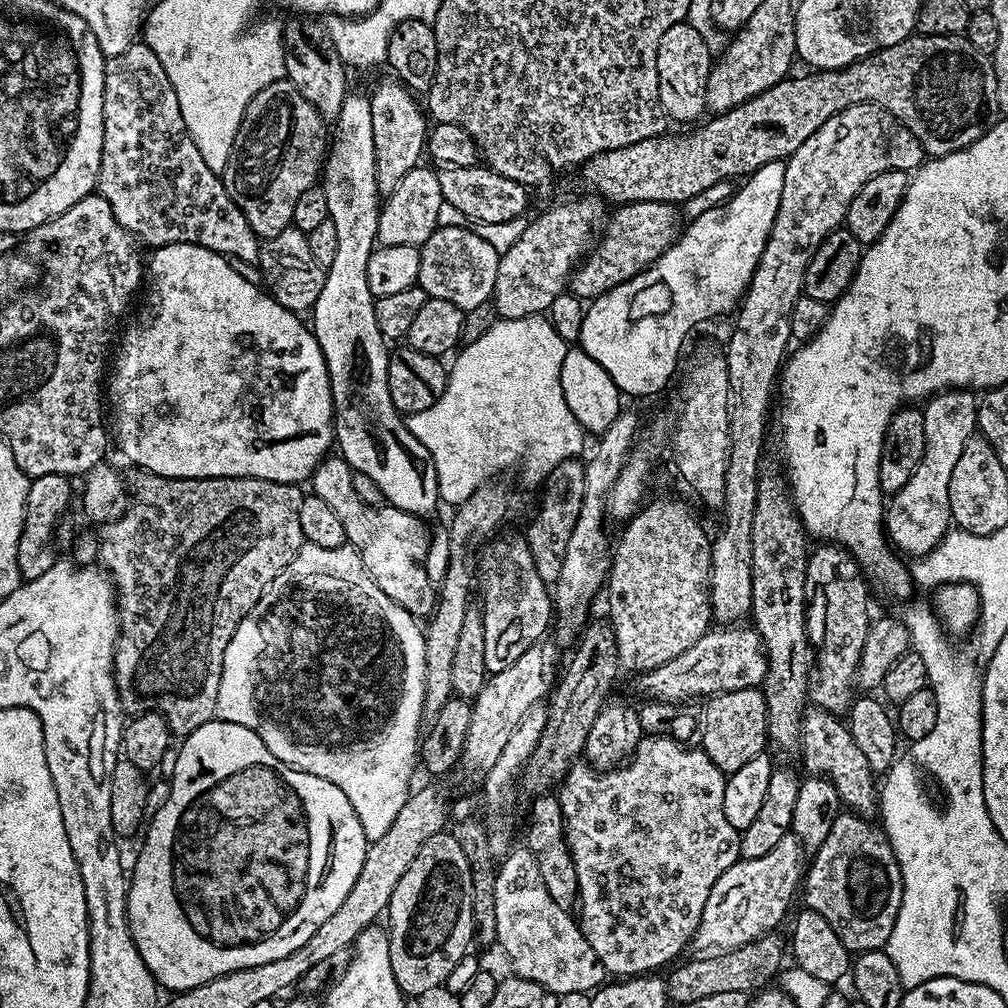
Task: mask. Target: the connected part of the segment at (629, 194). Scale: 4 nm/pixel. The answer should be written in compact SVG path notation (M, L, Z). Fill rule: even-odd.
M913 34L894 46L879 48L874 54L855 60L844 68L812 70L809 76L796 76L780 80L761 96L742 102L729 112L705 119L689 136L661 134L634 142L625 148L599 152L582 166L584 180L593 193L599 194L613 205L641 204L642 202L666 202L683 205L690 198L710 190L710 186L735 181L735 176L747 178L754 170L766 166L766 162L787 161L822 122L834 118L842 110L859 104L877 104L903 124L924 147L929 157L939 158L954 154L970 146L996 123L998 119L998 82L994 78L994 66L989 53L974 50L968 37L921 36Z

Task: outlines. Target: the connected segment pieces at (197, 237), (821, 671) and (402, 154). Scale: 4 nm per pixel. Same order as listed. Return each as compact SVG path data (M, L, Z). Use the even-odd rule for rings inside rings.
M132 43L122 54L105 59L102 118L104 158L107 162L100 165L95 191L110 202L114 218L130 235L136 237L141 245L149 244L152 250L167 244L202 242L205 248L231 254L241 265L259 265L261 241L254 234L250 222L246 222L246 214L242 214L230 198L223 179L210 170L202 154L198 154L198 146L194 146L186 130L186 122L178 106L178 94L162 62L158 62L158 54L154 54L147 44Z
M820 542L809 551L808 554L808 569L806 570L806 582L804 583L804 594L806 597L806 607L808 613L806 614L806 626L808 627L808 641L812 644L813 662L808 671L808 699L815 707L824 708L828 712L835 712L837 714L847 713L851 708L854 699L854 691L857 687L856 671L858 670L858 662L862 658L862 646L866 646L866 634L868 633L868 625L870 623L870 615L868 616L868 592L870 593L870 584L864 574L864 569L854 559L853 556L846 551L845 548L840 547L839 544L831 542Z
M395 78L382 81L370 92L370 99L370 119L374 122L375 180L381 197L386 198L397 189L398 182L405 174L419 165L419 158L423 157L426 148L430 124L421 101L419 104L416 101L419 99L408 85L401 84Z

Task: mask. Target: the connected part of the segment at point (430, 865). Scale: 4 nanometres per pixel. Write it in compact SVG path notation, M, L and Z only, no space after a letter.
M445 830L434 834L434 838L430 838L424 843L422 850L418 850L418 858L414 858L414 862L410 862L410 870L406 870L406 874L402 874L402 878L398 878L398 886L394 886L394 894L386 909L387 920L386 931L390 942L390 966L394 970L394 978L398 982L400 991L404 993L405 997L417 998L426 990L443 985L448 979L450 970L454 970L454 966L458 966L462 957L469 955L468 943L471 945L474 940L472 931L472 871L470 870L470 862L466 862L466 854L462 854L462 846L458 846L458 842L452 837L451 831Z

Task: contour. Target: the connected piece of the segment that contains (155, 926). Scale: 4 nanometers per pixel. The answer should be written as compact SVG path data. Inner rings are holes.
M213 718L183 737L181 744L184 745L181 746L180 753L176 756L176 765L172 768L172 785L168 788L168 797L165 798L164 805L156 813L153 811L147 821L146 831L143 833L144 845L136 856L136 865L130 868L128 885L128 928L138 946L138 954L142 954L142 962L146 962L157 985L164 990L169 988L169 993L172 994L202 986L234 970L278 962L278 958L294 954L298 946L306 946L306 942L314 938L314 930L318 930L318 926L322 926L322 922L326 922L326 918L330 918L330 914L334 914L334 910L338 910L338 906L346 902L350 886L358 882L358 874L362 870L362 862L370 843L362 822L358 822L358 814L354 814L354 806L350 806L350 798L346 798L346 794L342 794L342 790L338 790L334 782L326 782L326 778L306 774L274 758L266 742L262 742L262 738L254 734L254 730Z

